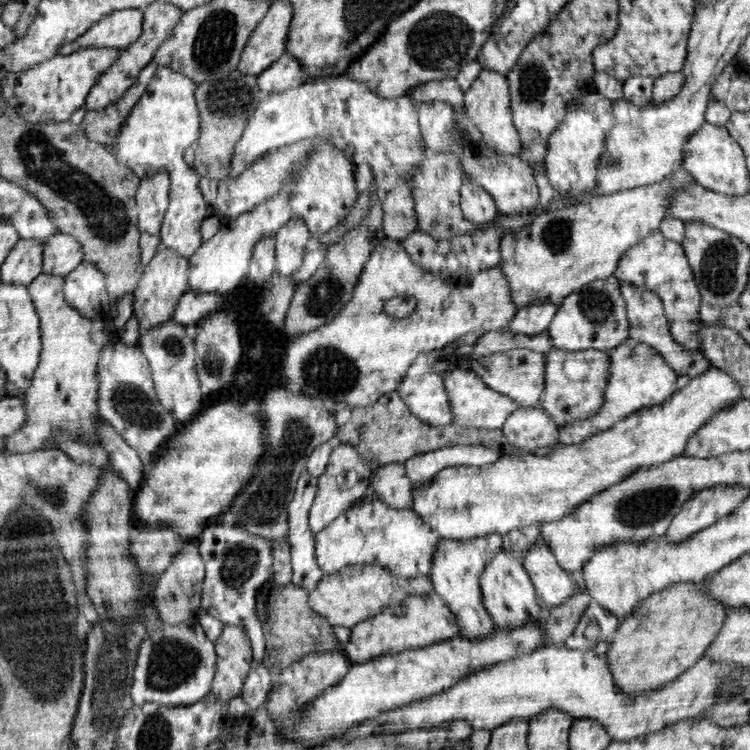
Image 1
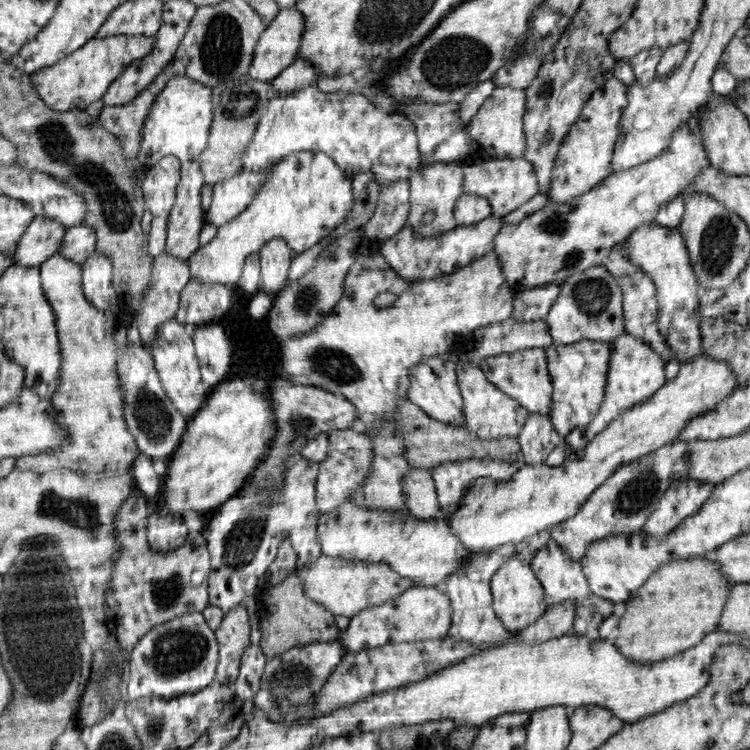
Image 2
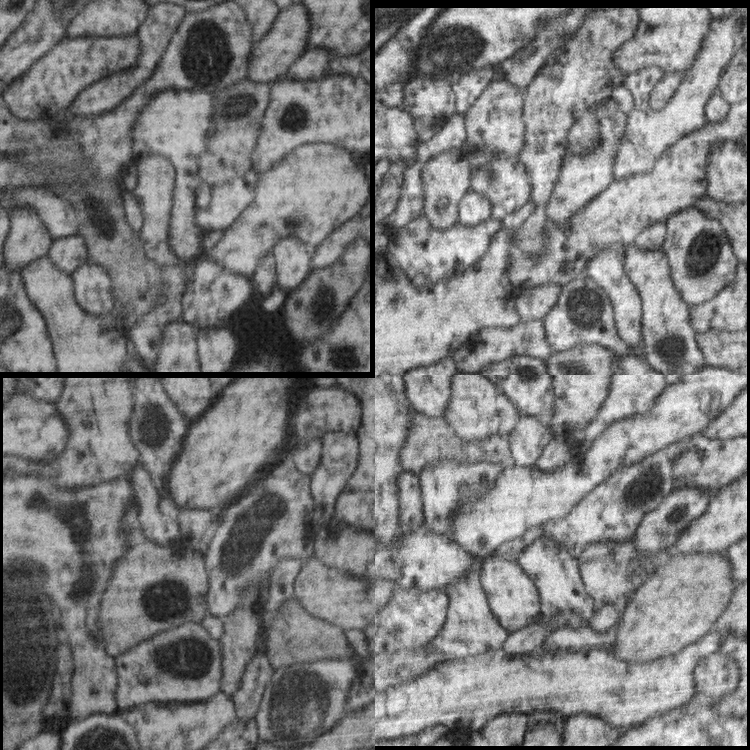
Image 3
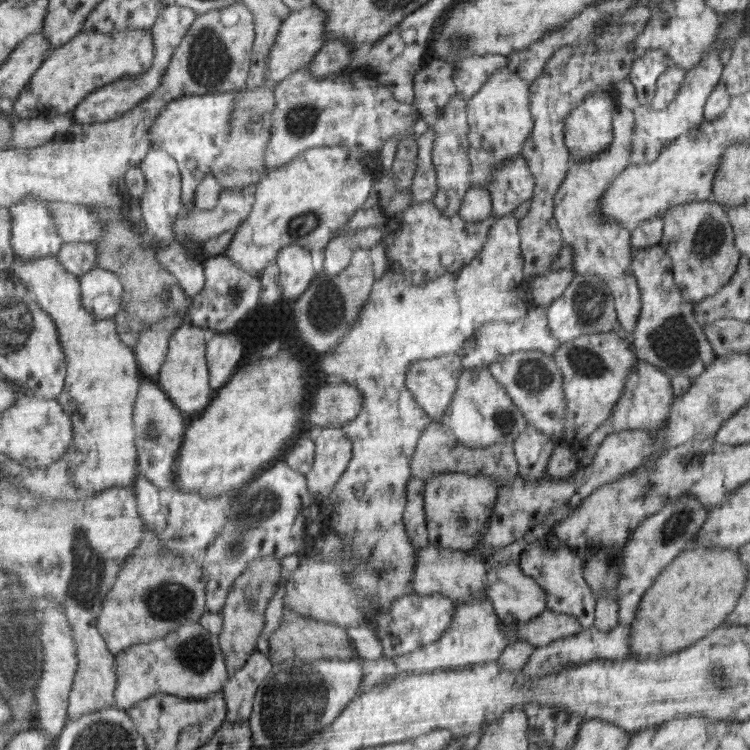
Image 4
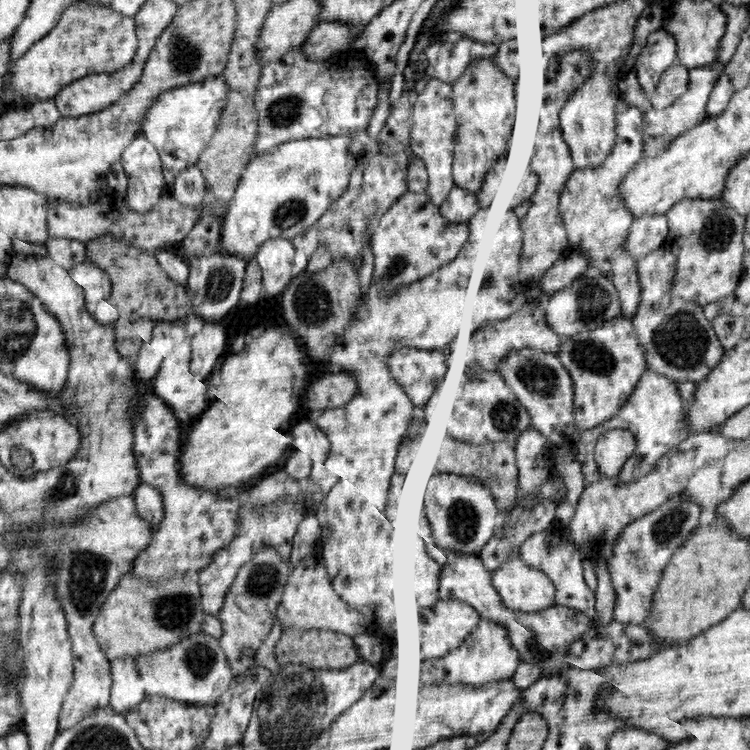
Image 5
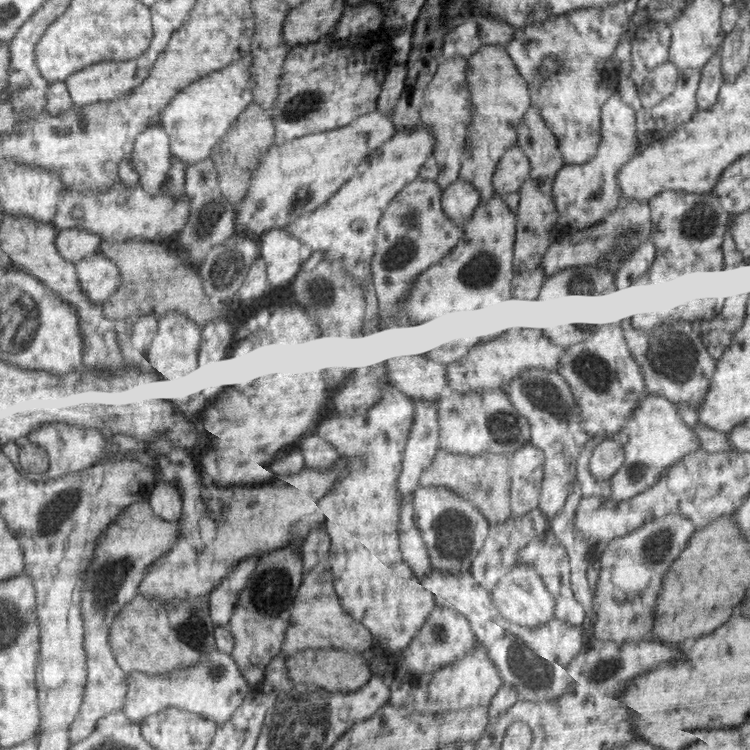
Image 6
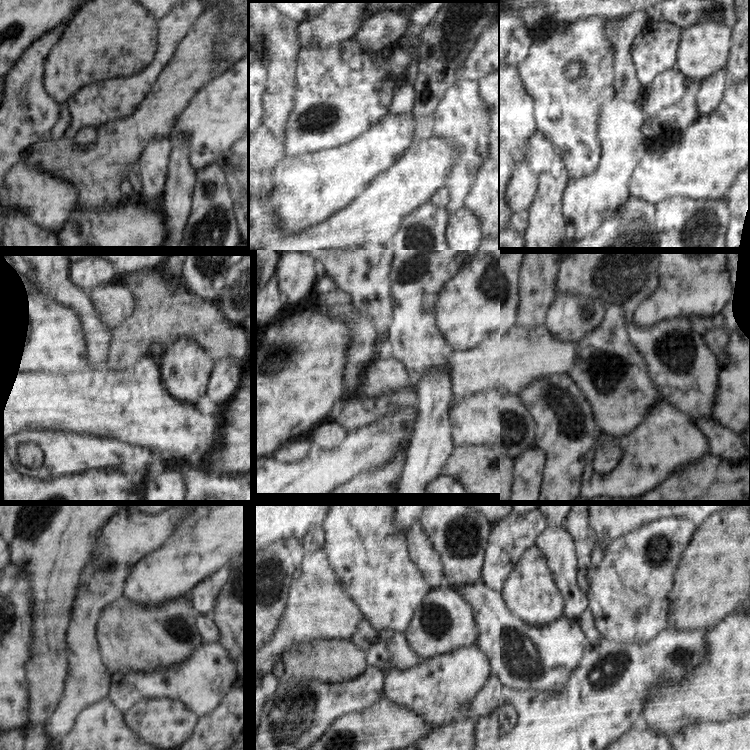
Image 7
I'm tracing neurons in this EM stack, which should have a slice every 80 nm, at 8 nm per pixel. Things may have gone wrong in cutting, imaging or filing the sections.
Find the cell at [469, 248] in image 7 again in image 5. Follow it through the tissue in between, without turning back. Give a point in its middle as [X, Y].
[459, 206]

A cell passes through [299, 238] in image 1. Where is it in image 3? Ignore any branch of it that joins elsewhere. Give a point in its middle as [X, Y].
[291, 258]

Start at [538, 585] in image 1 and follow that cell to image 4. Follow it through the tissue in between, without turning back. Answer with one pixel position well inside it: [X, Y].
[556, 569]

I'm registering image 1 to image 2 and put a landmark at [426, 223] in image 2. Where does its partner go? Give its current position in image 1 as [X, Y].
[435, 220]

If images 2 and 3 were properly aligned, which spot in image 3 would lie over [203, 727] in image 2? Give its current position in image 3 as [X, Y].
[202, 740]

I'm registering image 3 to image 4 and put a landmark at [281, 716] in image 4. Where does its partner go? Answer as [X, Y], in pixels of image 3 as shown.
[283, 719]

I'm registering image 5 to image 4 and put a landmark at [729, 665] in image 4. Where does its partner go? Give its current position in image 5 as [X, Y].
[736, 661]

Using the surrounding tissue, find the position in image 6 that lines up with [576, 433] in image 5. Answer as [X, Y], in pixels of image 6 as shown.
[571, 443]

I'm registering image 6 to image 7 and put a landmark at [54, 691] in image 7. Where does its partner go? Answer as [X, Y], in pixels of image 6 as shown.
[69, 697]

